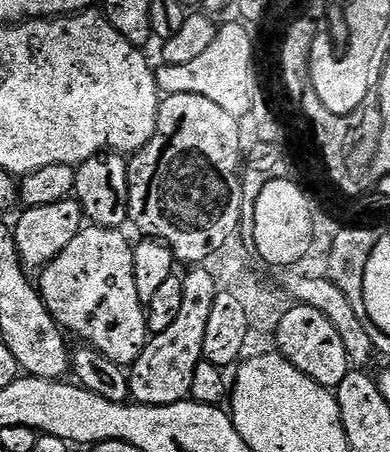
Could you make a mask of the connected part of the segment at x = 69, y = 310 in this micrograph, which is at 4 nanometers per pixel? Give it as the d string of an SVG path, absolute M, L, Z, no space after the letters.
M95 224L80 229L75 239L71 239L71 243L67 243L67 247L59 251L55 260L40 270L39 292L49 309L49 314L57 320L62 330L82 337L85 340L82 342L88 343L115 364L132 367L145 349L145 342L149 340L151 334L147 309L135 285L133 245L121 232L120 228L104 229L103 226Z

